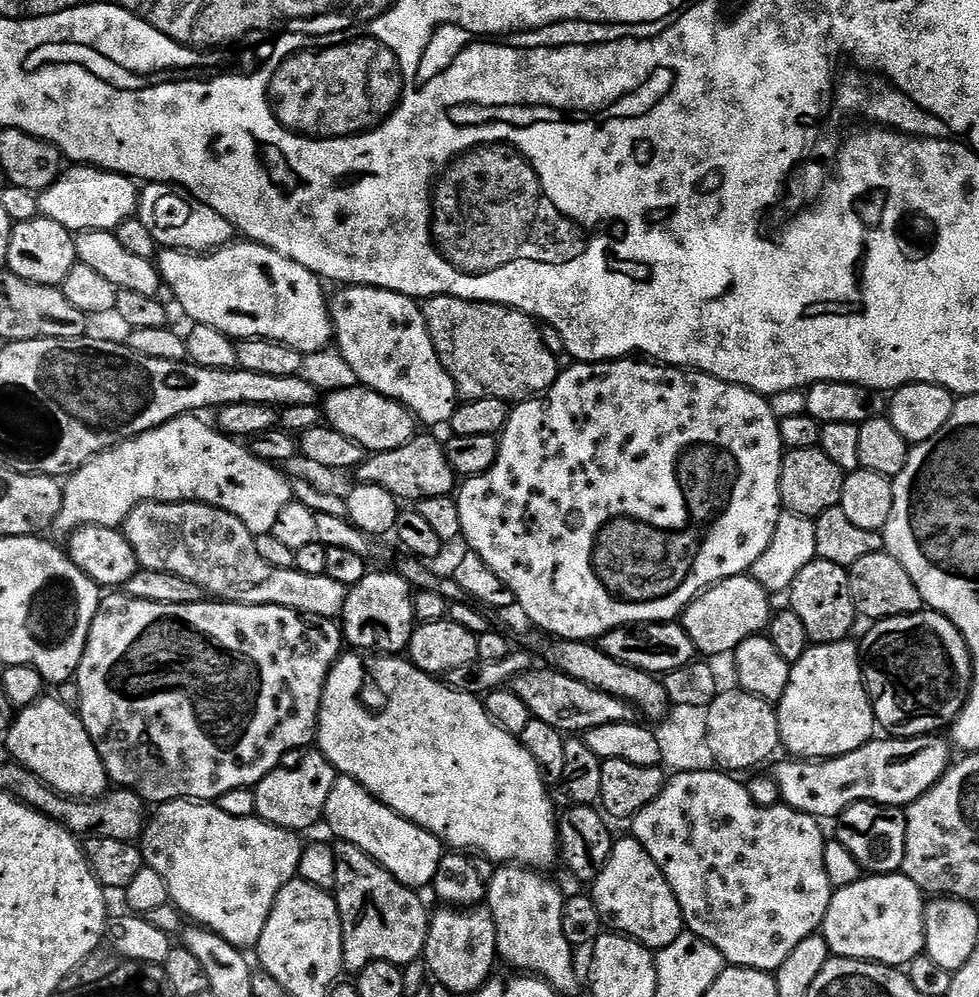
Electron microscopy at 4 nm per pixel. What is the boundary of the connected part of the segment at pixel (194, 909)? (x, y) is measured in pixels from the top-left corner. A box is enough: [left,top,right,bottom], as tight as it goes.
[138,800,305,950]

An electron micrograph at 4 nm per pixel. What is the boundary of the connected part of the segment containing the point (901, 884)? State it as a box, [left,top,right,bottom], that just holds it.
[822,872,925,966]

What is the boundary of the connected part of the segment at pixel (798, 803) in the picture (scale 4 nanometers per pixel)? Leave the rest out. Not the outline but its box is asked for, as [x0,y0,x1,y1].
[774,734,953,822]

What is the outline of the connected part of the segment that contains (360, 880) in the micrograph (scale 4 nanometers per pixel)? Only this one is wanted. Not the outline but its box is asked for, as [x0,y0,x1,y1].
[334,842,430,973]

